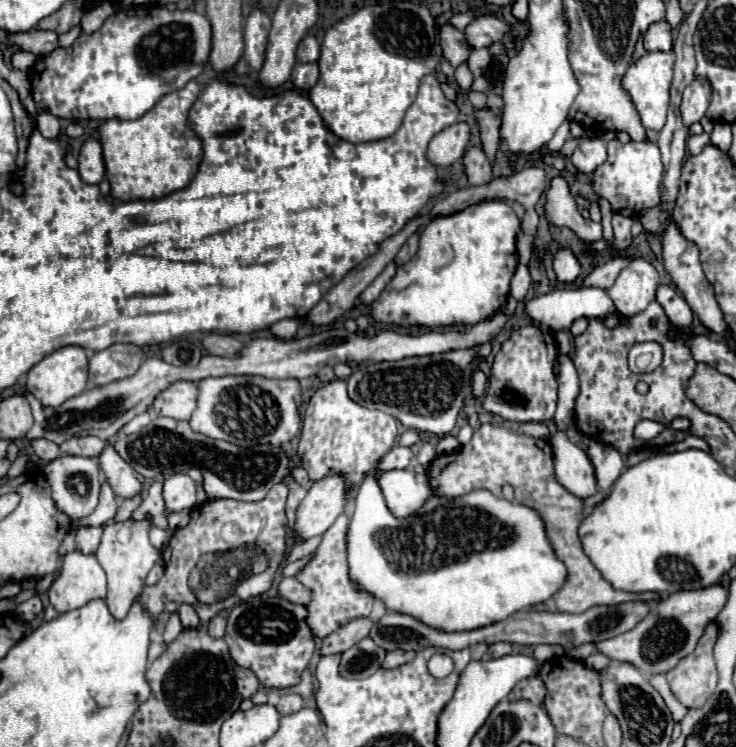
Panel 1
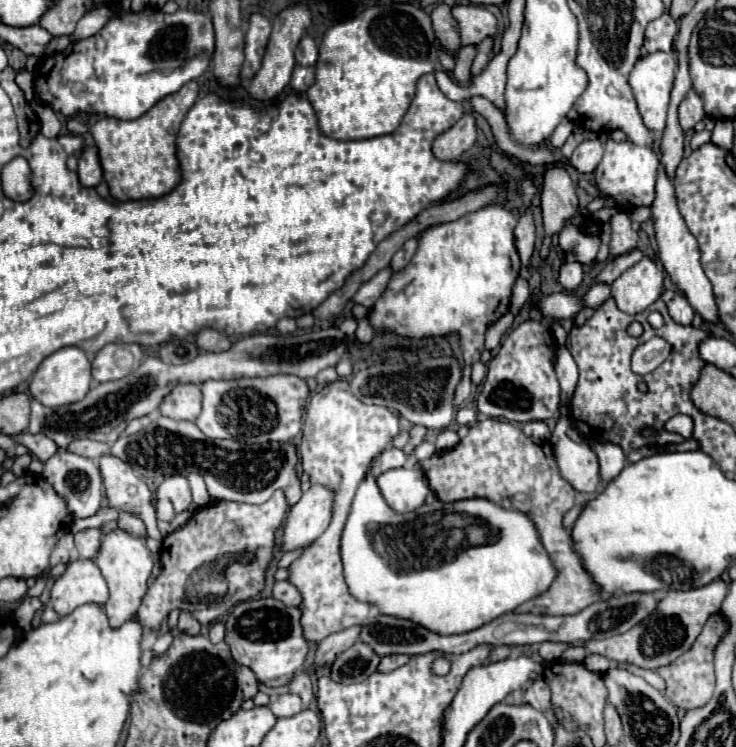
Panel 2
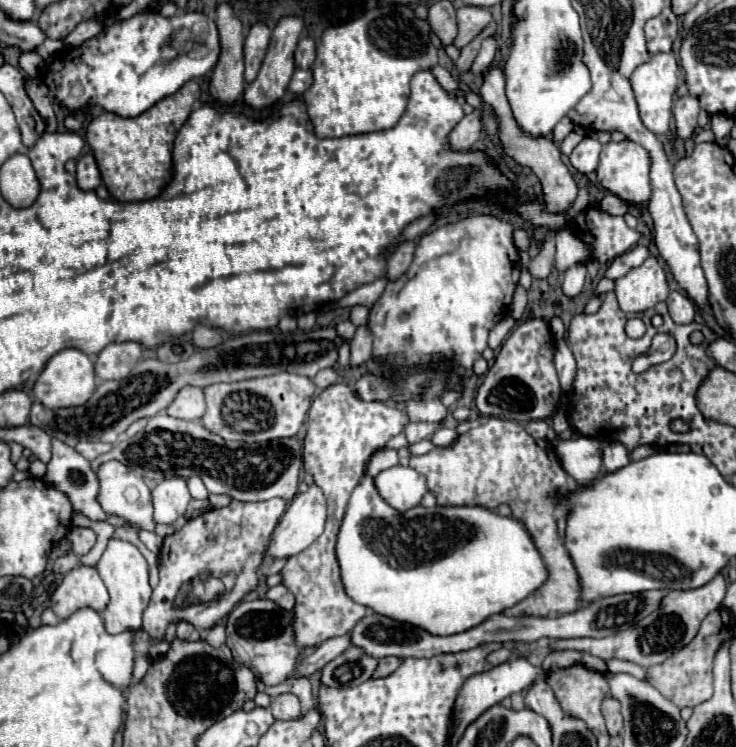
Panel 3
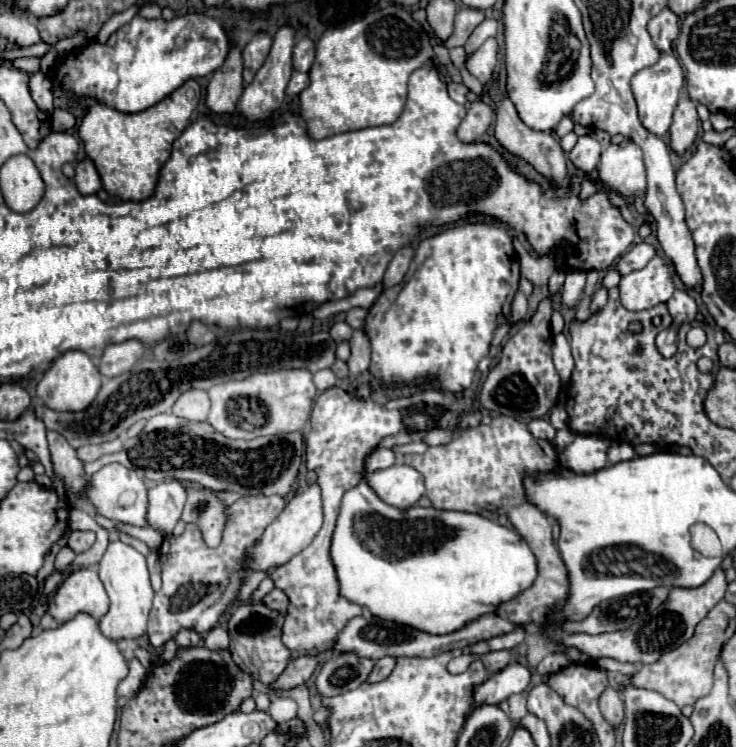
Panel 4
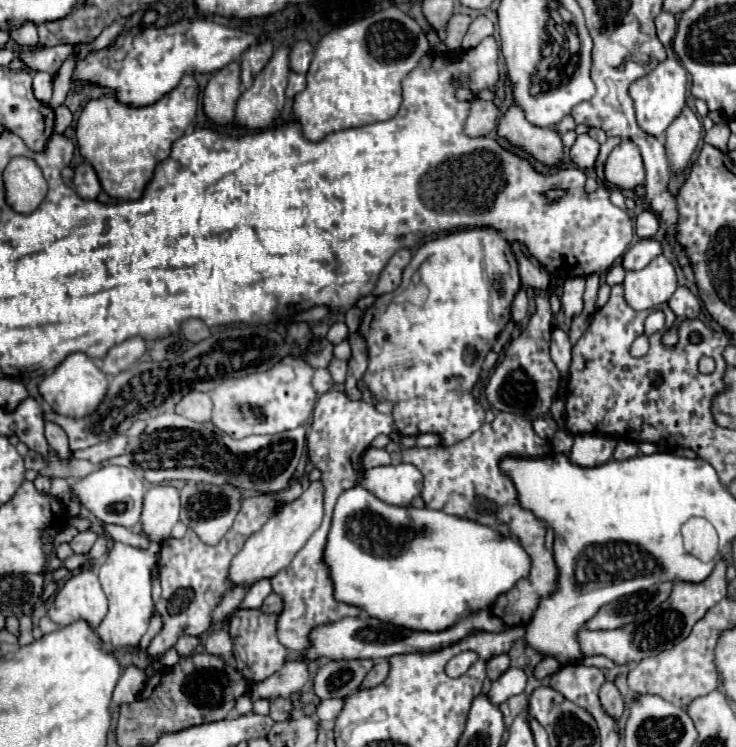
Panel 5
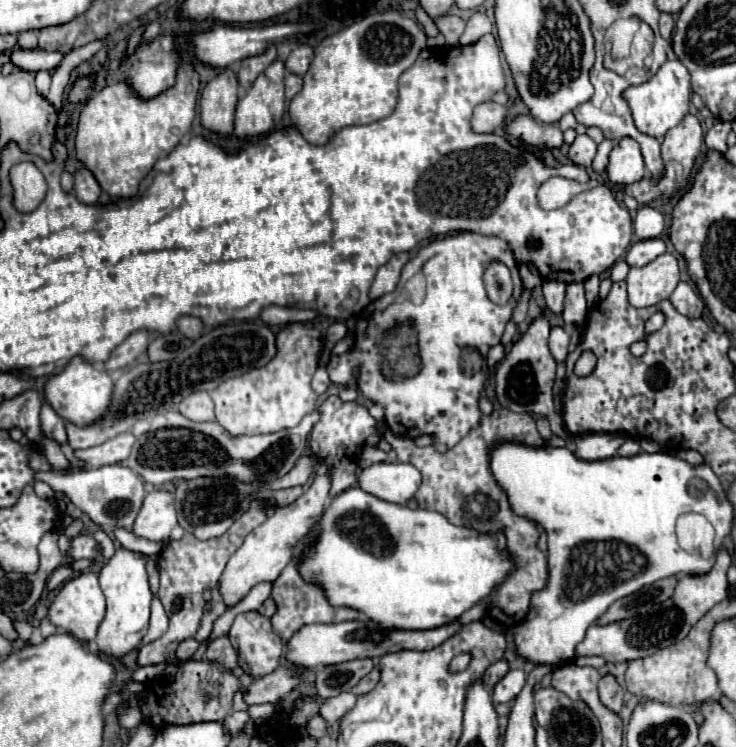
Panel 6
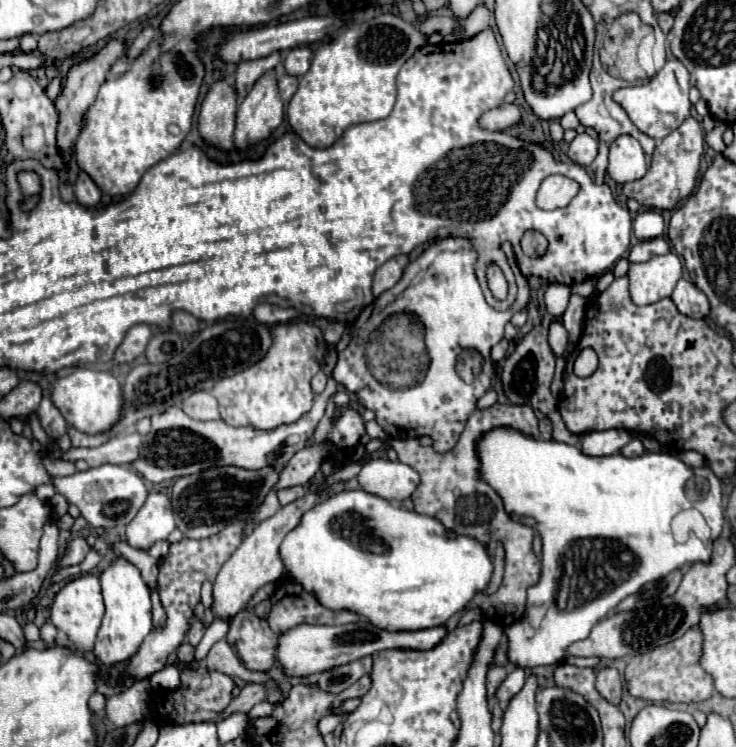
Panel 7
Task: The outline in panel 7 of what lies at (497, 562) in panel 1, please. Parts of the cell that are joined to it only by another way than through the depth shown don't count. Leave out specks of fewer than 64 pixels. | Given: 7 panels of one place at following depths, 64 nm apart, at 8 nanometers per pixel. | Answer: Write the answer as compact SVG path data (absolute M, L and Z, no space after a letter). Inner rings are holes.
M364 490L334 494L306 512L300 526L282 542L280 554L286 572L326 608L358 612L390 632L444 626L450 616L462 612L478 592L488 588L494 572L492 556L476 538L450 534L438 518L410 512Z

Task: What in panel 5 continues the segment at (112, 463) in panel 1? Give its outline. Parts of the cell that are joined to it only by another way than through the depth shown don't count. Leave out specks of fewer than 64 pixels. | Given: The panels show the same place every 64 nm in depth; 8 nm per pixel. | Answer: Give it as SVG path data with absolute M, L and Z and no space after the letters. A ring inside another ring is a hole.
M104 466L92 474L88 474L84 480L74 484L74 494L82 500L82 504L100 520L100 522L112 522L126 528L138 528L140 526L140 512L144 502L144 482L124 466Z

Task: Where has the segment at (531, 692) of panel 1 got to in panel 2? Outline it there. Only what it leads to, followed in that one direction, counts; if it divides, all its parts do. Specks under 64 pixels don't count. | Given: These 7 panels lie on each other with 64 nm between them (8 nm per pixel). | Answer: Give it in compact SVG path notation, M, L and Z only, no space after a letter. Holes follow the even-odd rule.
M536 678L530 682L530 686L524 690L524 702L542 710L542 712L550 712L552 704L550 704L550 688L542 678Z

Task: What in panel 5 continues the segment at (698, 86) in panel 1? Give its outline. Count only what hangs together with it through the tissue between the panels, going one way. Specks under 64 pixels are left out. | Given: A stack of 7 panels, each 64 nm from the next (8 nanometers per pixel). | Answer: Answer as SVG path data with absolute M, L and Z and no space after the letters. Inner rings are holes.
M684 106L680 116L666 130L666 156L674 172L680 172L690 164L690 156L694 154L700 136L702 124L698 114L690 106Z

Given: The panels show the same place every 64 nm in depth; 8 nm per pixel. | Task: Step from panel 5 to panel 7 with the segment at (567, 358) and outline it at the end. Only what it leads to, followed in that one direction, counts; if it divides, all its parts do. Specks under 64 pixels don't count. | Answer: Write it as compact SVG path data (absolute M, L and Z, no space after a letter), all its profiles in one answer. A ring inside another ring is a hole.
M552 322L550 324L548 342L550 342L550 348L552 348L552 352L556 356L562 356L566 352L566 348L568 348L568 332L560 322Z

